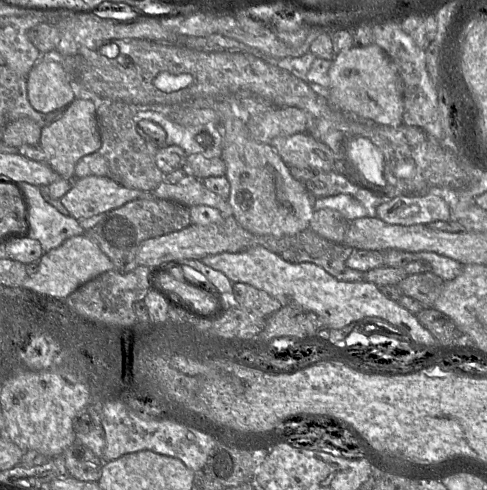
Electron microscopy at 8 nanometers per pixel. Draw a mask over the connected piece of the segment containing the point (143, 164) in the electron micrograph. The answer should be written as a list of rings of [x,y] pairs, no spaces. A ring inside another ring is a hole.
[[[95,99],[97,101],[96,106],[96,119],[99,129],[99,134],[101,138],[101,147],[94,153],[86,155],[82,157],[77,164],[75,165],[75,179],[81,179],[88,176],[99,176],[99,177],[105,177],[113,180],[114,182],[120,184],[123,187],[134,189],[134,190],[140,190],[144,193],[151,193],[157,186],[164,181],[164,174],[158,169],[155,163],[155,156],[157,154],[157,151],[161,147],[156,147],[150,142],[145,141],[136,131],[135,122],[133,121],[133,116],[136,113],[139,112],[146,112],[146,111],[157,111],[158,109],[161,109],[161,107],[170,107],[170,106],[157,106],[157,105],[135,105],[135,104],[128,104],[126,102],[120,101],[120,100],[113,100],[113,99]]]

